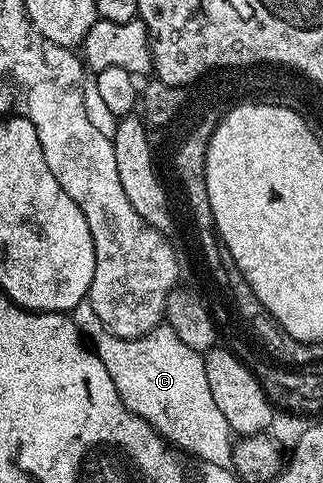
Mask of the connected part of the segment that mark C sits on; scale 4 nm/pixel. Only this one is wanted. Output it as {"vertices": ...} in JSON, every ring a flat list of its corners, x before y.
{"vertices":[[88,300,79,303,72,310,71,317,77,329,87,339,88,345,99,356,99,360,103,360,103,368,107,368,107,376,111,376,115,392,119,392,122,404,131,413,147,420,147,424,154,426,157,433,178,450,184,450,185,453,207,460,211,464,229,466,232,463,235,438,227,420,223,420,223,412,219,412,215,399,211,396,211,387,207,385,205,359,198,351,187,348,187,344,183,344,183,340,179,340,179,336,175,336,175,332,167,324,159,325,138,338,116,338,105,327,103,320,95,316,95,308,91,308]]}

